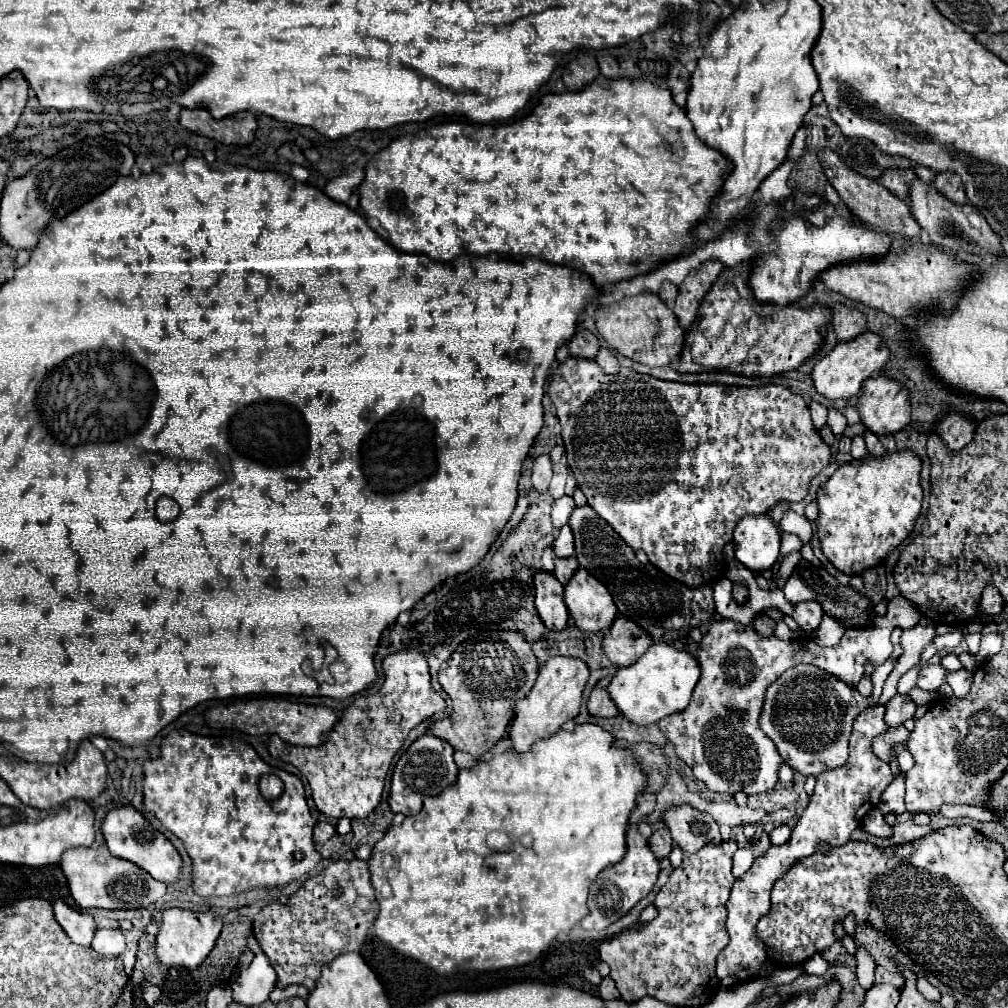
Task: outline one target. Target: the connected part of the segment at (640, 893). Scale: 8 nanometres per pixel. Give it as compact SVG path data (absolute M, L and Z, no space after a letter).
M630 827L626 831L626 855L620 863L610 865L598 873L598 879L590 885L588 895L588 909L590 913L580 921L582 929L606 929L610 923L624 917L640 899L644 899L656 879L658 879L660 867L656 855L648 847L648 839L638 833L638 827Z

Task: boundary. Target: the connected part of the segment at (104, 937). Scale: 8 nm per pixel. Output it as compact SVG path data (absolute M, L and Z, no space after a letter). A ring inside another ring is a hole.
M98 929L92 945L90 945L98 955L120 955L126 947L126 937L120 929Z

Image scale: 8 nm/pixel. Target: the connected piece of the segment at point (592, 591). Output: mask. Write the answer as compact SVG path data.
M578 569L564 587L564 603L582 631L604 631L616 619L616 605L608 589L586 569Z

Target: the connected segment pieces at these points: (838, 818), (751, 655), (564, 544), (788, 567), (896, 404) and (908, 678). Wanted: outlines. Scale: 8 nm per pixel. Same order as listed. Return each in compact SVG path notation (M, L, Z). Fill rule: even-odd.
M876 705L876 707L868 707L866 711L862 711L862 713L858 715L858 719L854 721L854 731L852 731L852 737L850 737L850 757L848 757L846 765L836 767L834 771L826 771L826 773L822 773L822 775L816 777L814 795L810 797L810 805L806 807L806 811L804 811L804 815L800 817L798 825L792 829L792 839L790 839L784 847L782 847L782 845L780 845L780 847L770 847L762 857L758 857L758 859L754 861L754 865L752 865L740 879L736 879L736 883L734 883L734 887L732 887L732 893L730 893L730 899L728 899L728 903L726 903L726 907L728 907L728 923L726 923L726 927L728 927L728 933L730 933L730 943L728 943L728 947L718 955L718 961L716 961L716 975L720 977L720 985L722 985L722 987L742 985L742 983L752 981L752 979L758 975L758 971L760 971L760 967L762 967L762 963L764 963L764 959L766 959L766 947L762 947L762 941L760 941L758 935L756 935L756 923L758 923L764 915L768 915L768 911L770 911L770 891L772 891L774 883L776 883L782 875L786 875L786 871L788 871L794 863L798 863L798 861L802 861L802 859L814 855L816 851L826 853L826 851L832 849L832 847L840 847L840 845L848 843L850 833L860 825L862 817L864 817L870 809L878 807L880 797L882 797L882 791L892 783L892 773L890 773L888 763L880 761L880 759L872 753L872 747L870 747L870 745L872 745L872 739L874 739L876 735L886 733L886 729L888 729L888 725L884 723L884 707Z
M892 597L886 615L876 617L870 627L846 629L836 647L820 647L812 639L802 637L792 641L780 641L774 635L762 637L752 625L718 619L700 641L696 661L702 675L688 707L682 713L662 719L658 723L660 731L674 745L676 755L692 769L694 777L710 791L728 795L738 791L744 791L746 795L766 793L778 783L778 769L782 765L782 757L778 755L774 741L758 727L766 687L770 687L778 675L800 663L814 665L854 687L864 675L864 665L874 659L874 647L877 666L893 652L894 645L890 643L892 629L912 629L920 617L920 611L906 597Z
M562 527L556 541L554 541L554 555L556 557L572 557L574 555L574 537L570 527Z
M800 551L788 553L788 555L786 555L786 557L780 561L780 569L778 569L778 589L782 589L782 587L784 587L786 579L792 575L794 567L796 567L800 561L802 561L802 557L800 557Z
M876 375L862 383L860 399L856 403L860 419L874 435L888 435L904 429L910 423L908 391L888 377Z
M912 667L910 671L906 671L897 684L898 693L906 695L910 689L916 687L916 679L918 679L920 667Z

